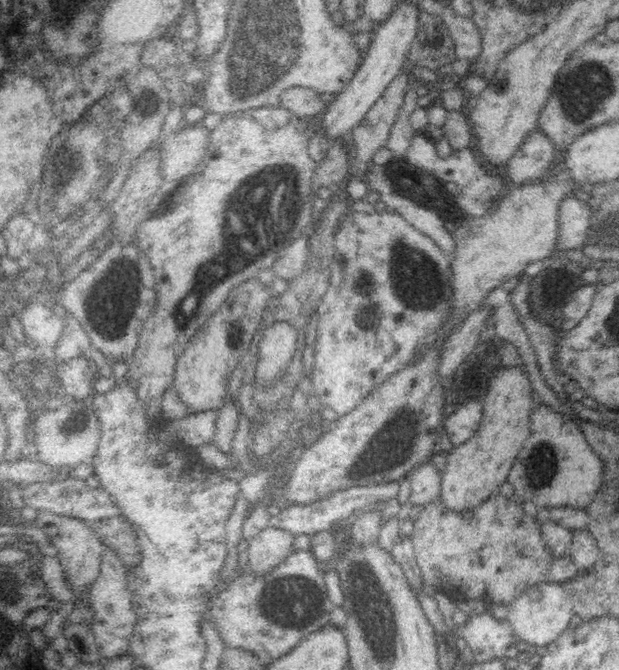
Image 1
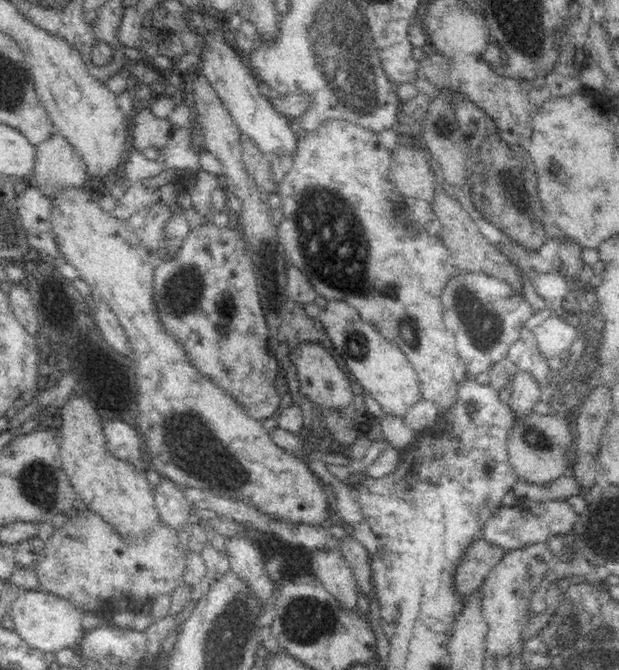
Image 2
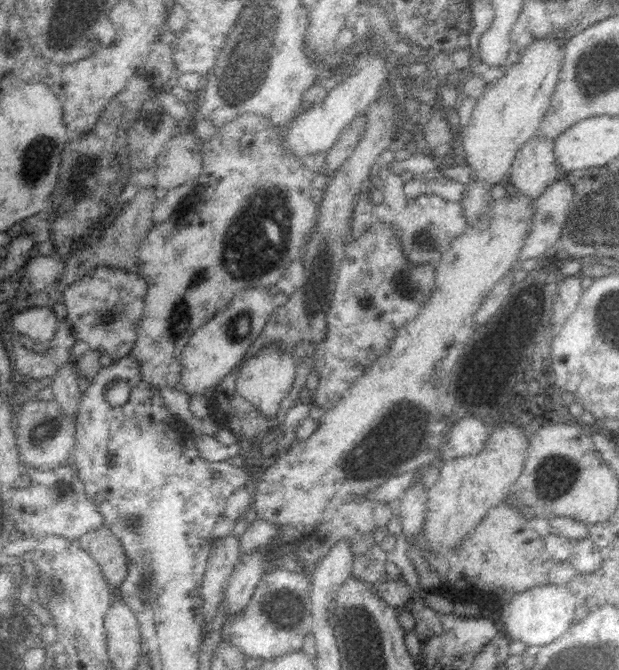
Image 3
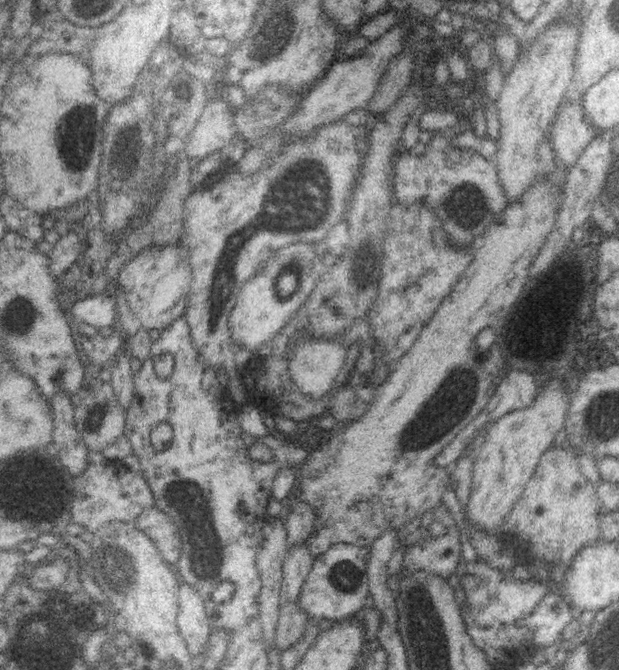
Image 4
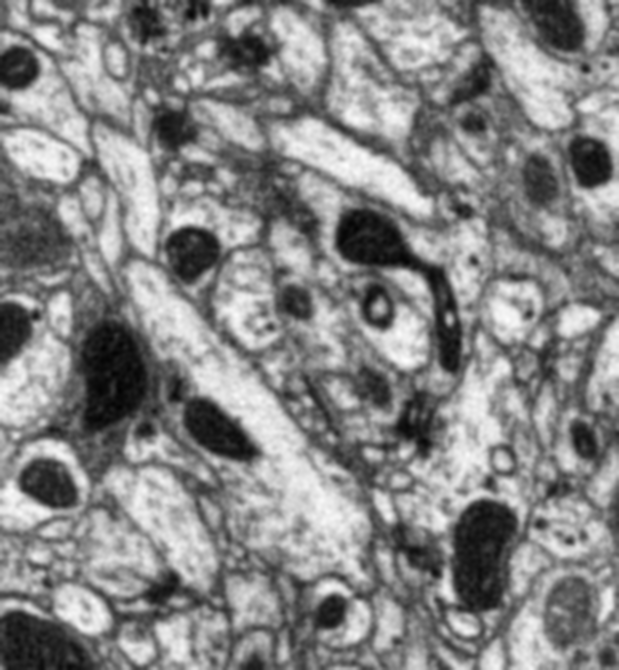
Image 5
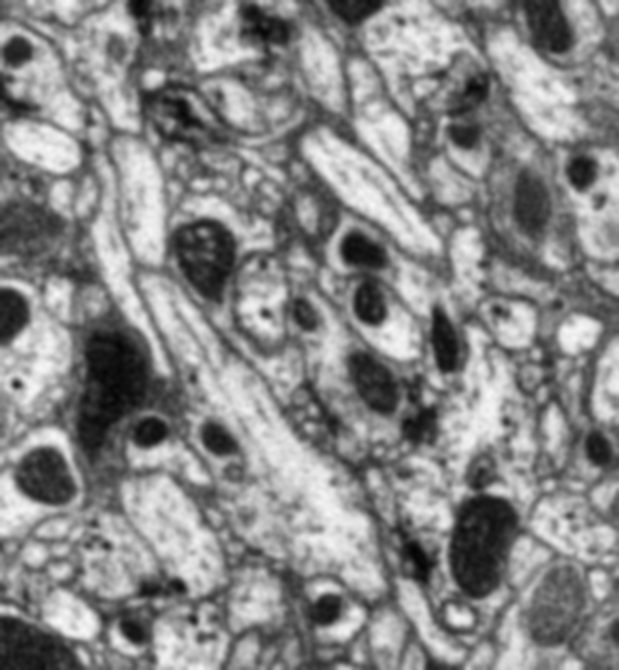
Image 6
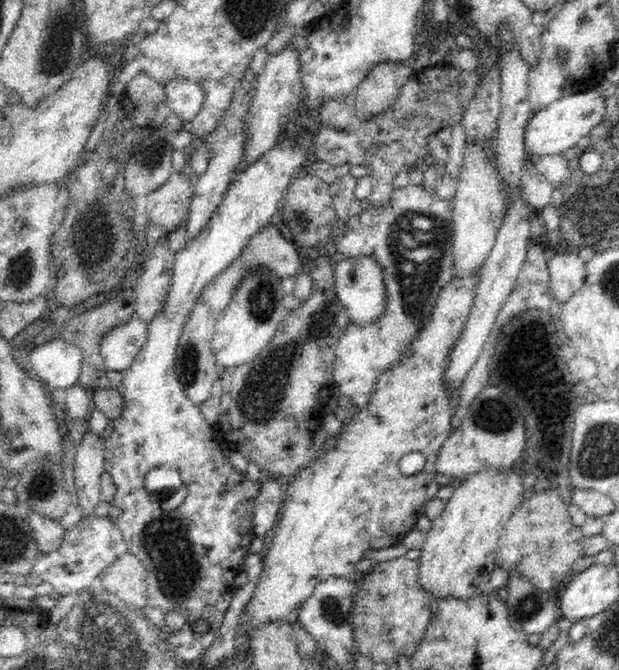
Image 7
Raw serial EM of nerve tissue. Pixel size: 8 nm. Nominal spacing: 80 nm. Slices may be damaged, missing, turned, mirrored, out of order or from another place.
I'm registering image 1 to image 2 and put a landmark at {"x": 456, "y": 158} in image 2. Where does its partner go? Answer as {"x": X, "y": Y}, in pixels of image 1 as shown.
{"x": 133, "y": 142}

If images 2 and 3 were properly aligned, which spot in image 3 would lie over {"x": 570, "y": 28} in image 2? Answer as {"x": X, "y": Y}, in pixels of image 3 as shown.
{"x": 26, "y": 12}

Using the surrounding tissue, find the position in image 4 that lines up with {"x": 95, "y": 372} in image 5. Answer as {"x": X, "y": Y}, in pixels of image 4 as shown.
{"x": 565, "y": 315}

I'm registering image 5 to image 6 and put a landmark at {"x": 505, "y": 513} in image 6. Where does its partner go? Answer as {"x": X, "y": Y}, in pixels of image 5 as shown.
{"x": 505, "y": 519}

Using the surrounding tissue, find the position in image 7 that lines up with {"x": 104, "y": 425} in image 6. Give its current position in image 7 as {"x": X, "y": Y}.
{"x": 536, "y": 405}

